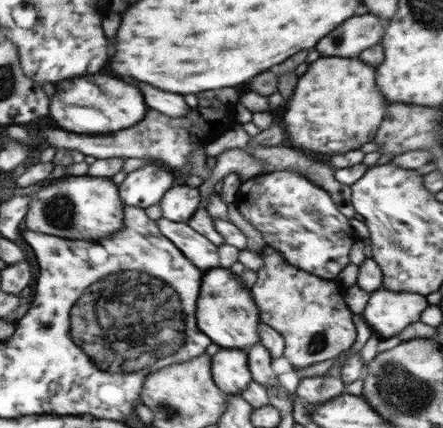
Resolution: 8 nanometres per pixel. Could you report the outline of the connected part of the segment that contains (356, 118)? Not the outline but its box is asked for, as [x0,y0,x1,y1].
[284,58,386,156]

